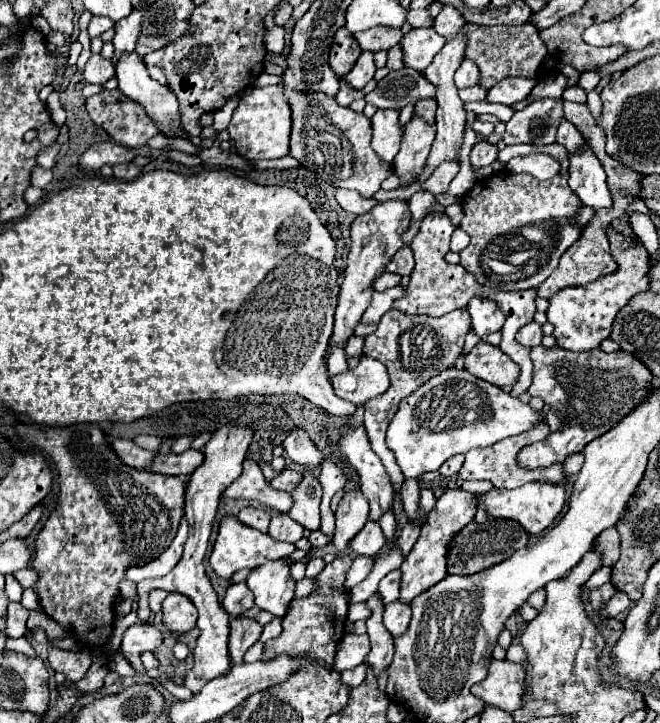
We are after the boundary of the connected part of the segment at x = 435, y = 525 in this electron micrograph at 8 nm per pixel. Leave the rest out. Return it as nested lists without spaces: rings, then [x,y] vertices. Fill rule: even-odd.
[[[461,488],[445,490],[445,494],[437,500],[435,508],[427,514],[427,524],[421,526],[421,536],[401,566],[401,596],[399,596],[401,602],[411,604],[415,596],[423,594],[425,590],[429,590],[447,576],[445,546],[449,538],[453,538],[453,534],[461,530],[461,526],[467,526],[475,518],[475,512],[477,512],[477,494],[465,492]]]

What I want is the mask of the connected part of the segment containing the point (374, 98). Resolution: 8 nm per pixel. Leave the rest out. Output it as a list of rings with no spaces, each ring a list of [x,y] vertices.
[[[395,70],[389,72],[387,78],[377,82],[377,88],[365,96],[365,102],[375,104],[377,108],[397,108],[411,102],[419,102],[423,98],[435,100],[435,86],[429,86],[429,80],[415,70]]]

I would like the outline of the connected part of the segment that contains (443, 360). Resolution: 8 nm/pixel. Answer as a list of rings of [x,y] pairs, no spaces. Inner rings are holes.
[[[389,310],[381,316],[381,322],[373,334],[365,338],[363,354],[379,360],[389,370],[391,386],[381,398],[373,398],[369,404],[365,404],[365,430],[371,442],[373,452],[381,458],[383,466],[391,474],[391,482],[395,484],[395,490],[401,490],[401,484],[405,478],[401,478],[401,470],[395,462],[393,452],[385,444],[385,432],[393,418],[393,414],[399,410],[399,404],[411,396],[417,388],[421,388],[427,380],[437,376],[439,372],[451,368],[455,360],[463,352],[465,336],[471,330],[471,318],[467,310],[453,310],[439,318],[425,318],[425,316],[409,316],[399,310]]]

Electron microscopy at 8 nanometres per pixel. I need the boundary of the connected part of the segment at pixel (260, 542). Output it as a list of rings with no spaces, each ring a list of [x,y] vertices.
[[[227,516],[221,520],[219,526],[219,534],[209,558],[211,568],[215,570],[217,576],[229,580],[237,570],[241,568],[257,568],[269,560],[279,560],[285,558],[287,554],[291,554],[295,550],[293,544],[281,544],[281,542],[273,542],[273,538],[261,534],[259,530],[249,530],[247,526],[241,526],[241,522],[235,520],[235,516]]]

